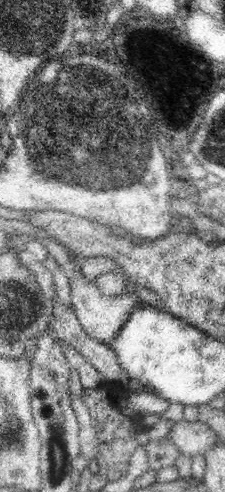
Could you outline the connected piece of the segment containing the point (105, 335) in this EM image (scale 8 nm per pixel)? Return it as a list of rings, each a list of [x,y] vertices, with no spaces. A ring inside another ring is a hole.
[[[42,239],[42,244],[46,247],[46,251],[49,251],[55,260],[59,263],[61,269],[65,272],[66,277],[69,279],[70,284],[70,298],[71,308],[76,315],[76,318],[80,321],[85,333],[95,341],[112,344],[118,336],[119,330],[126,324],[129,316],[138,308],[142,307],[146,301],[138,300],[137,296],[133,295],[133,288],[129,287],[123,294],[119,296],[107,296],[104,295],[95,283],[89,282],[82,272],[78,268],[74,268],[73,261],[69,258],[69,254],[66,253],[66,248],[58,241],[54,239]]]

